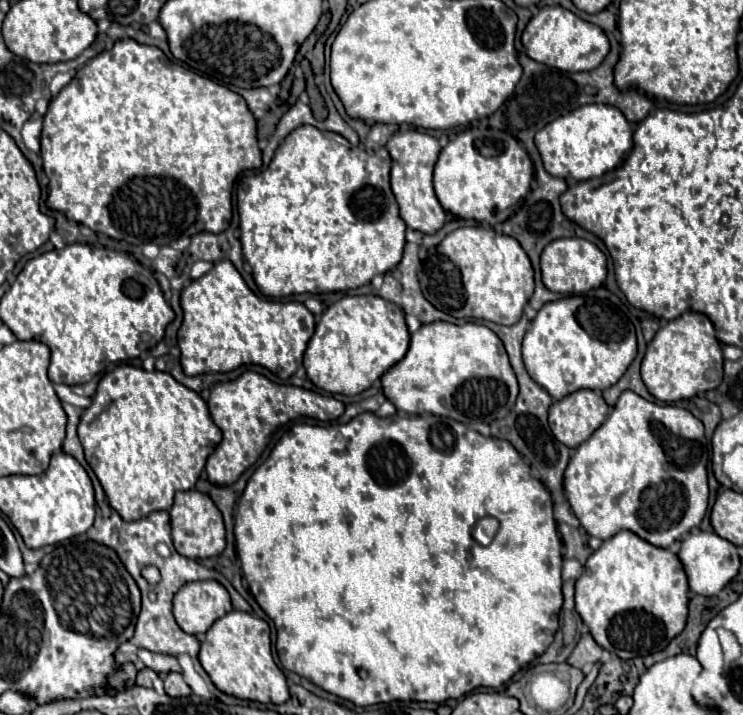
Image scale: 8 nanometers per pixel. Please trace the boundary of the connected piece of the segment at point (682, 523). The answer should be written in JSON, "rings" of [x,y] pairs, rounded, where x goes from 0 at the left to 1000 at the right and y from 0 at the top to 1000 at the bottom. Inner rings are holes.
{"rings":[[[843,545],[816,590],[783,618],[759,660],[759,688],[794,750],[816,755],[834,741],[851,741],[880,764],[899,766],[907,755],[942,736],[953,710],[953,627],[948,596],[926,573],[888,568]]]}

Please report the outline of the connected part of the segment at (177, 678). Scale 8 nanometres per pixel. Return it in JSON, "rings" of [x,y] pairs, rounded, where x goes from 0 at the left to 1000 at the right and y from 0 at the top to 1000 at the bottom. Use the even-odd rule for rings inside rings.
{"rings":[[[231,940],[231,943],[223,945],[221,962],[223,962],[223,971],[231,973],[231,976],[245,976],[245,973],[256,973],[258,971],[256,959],[248,954],[245,943],[240,943],[240,940]]]}

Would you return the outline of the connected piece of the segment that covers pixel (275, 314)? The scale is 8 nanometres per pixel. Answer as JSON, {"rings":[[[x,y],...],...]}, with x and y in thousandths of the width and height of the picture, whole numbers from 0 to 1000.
{"rings":[[[296,364],[288,375],[266,392],[258,392],[256,400],[245,406],[242,425],[248,434],[248,450],[240,462],[240,484],[242,484],[242,506],[248,523],[266,526],[277,520],[310,520],[326,509],[350,509],[369,520],[374,529],[390,529],[401,512],[406,512],[409,490],[423,467],[423,442],[404,422],[371,422],[361,417],[345,414],[315,375],[310,364]]]}

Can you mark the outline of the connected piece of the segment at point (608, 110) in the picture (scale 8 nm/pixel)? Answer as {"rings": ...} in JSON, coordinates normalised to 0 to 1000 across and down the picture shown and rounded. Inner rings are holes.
{"rings":[[[789,145],[735,173],[721,187],[721,207],[735,241],[751,249],[794,252],[834,232],[851,213],[851,179],[843,162],[818,145]]]}

